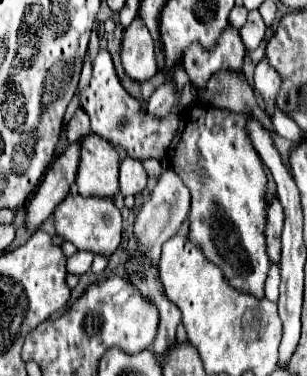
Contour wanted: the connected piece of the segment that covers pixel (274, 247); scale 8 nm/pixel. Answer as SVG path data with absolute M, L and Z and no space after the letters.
M274 199L268 207L268 223L266 223L266 249L272 263L280 263L280 235L284 225L284 211L278 199Z

